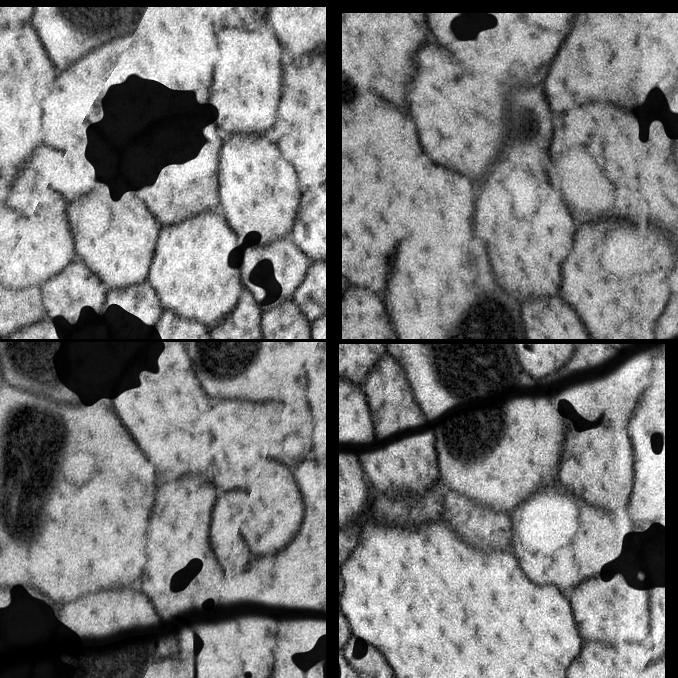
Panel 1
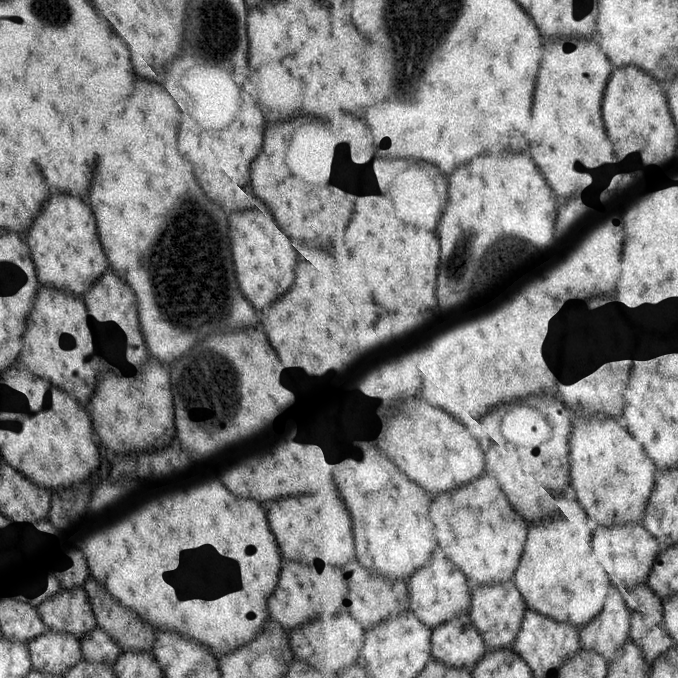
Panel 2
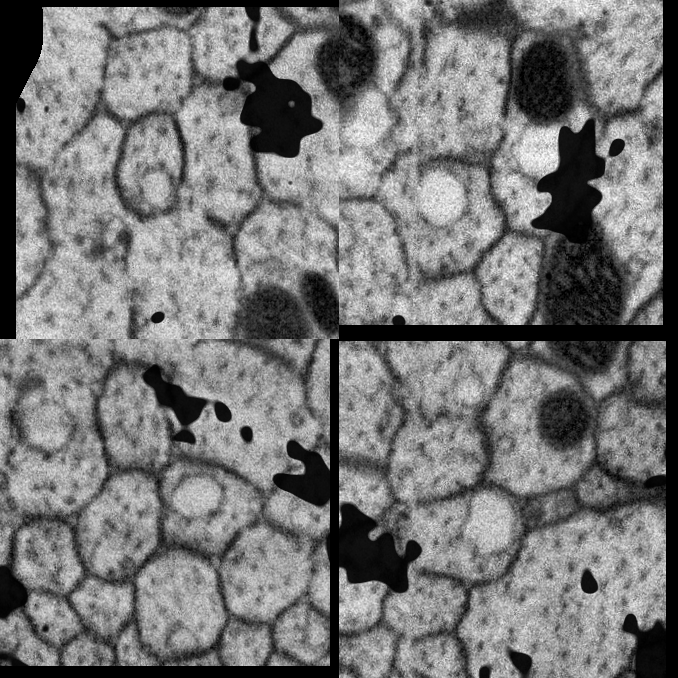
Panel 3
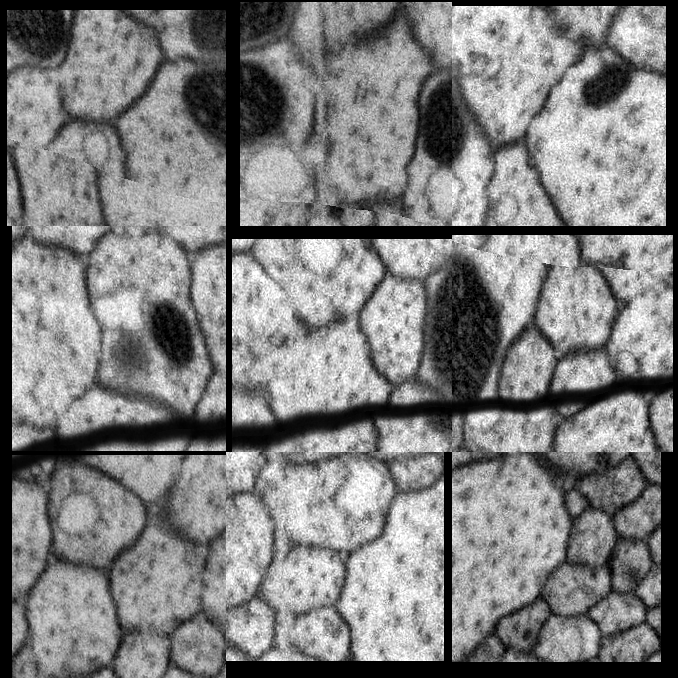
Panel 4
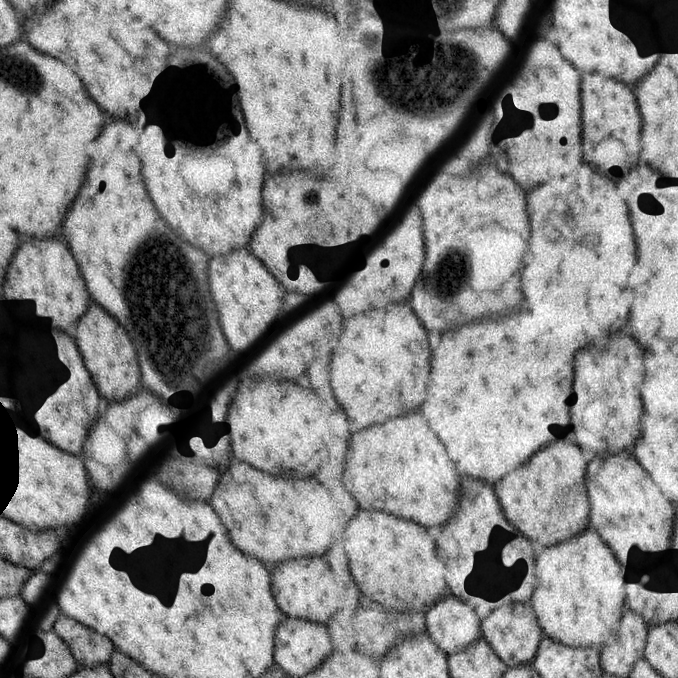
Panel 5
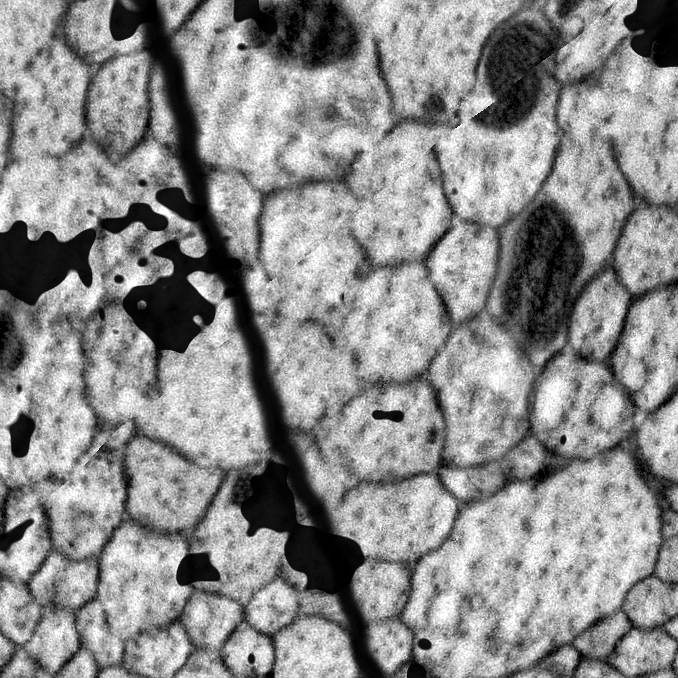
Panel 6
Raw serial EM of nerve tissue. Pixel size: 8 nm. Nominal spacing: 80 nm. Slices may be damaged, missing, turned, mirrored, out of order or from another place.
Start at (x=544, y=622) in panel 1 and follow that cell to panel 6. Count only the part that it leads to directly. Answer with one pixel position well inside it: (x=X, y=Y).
(x=552, y=553)

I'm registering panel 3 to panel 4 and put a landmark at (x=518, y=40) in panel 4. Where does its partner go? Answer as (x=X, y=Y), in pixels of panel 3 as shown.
(x=644, y=0)

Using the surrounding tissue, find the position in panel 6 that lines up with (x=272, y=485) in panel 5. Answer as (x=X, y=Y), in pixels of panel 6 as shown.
(x=393, y=497)

